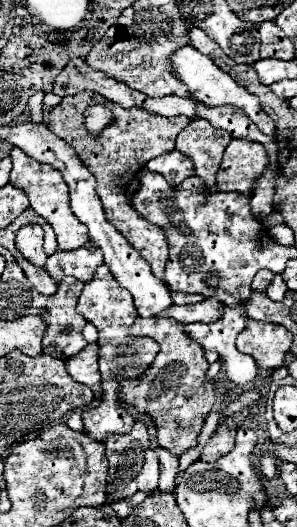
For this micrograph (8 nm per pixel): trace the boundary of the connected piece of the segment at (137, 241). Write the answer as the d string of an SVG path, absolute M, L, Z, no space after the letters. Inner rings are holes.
M80 92L74 96L66 96L46 116L46 126L56 136L60 136L64 142L68 142L74 148L74 152L80 156L82 164L94 174L96 192L102 200L108 222L140 252L140 256L152 266L154 276L160 280L164 280L162 278L164 276L164 264L168 260L166 234L160 226L148 222L130 206L128 182L136 172L140 172L144 168L144 164L150 158L160 156L164 152L170 152L174 148L174 140L176 140L178 132L188 124L188 120L190 118L186 118L186 116L176 116L176 118L156 116L156 114L142 110L142 108L124 110L124 108L104 100L104 96L94 94L94 92ZM96 104L102 104L104 108L108 108L114 114L112 124L108 124L108 128L104 128L98 136L90 134L88 128L84 126L84 110L90 106L96 106Z

